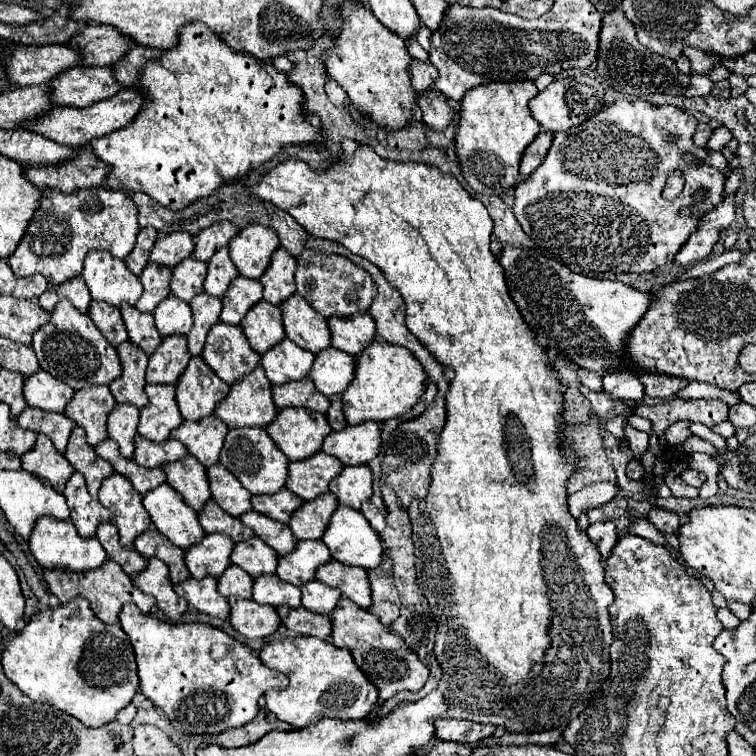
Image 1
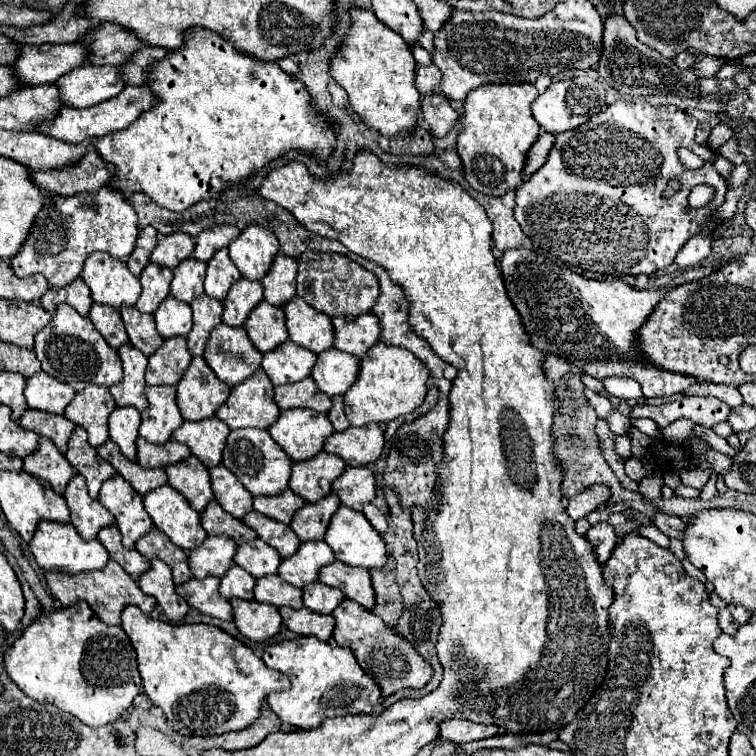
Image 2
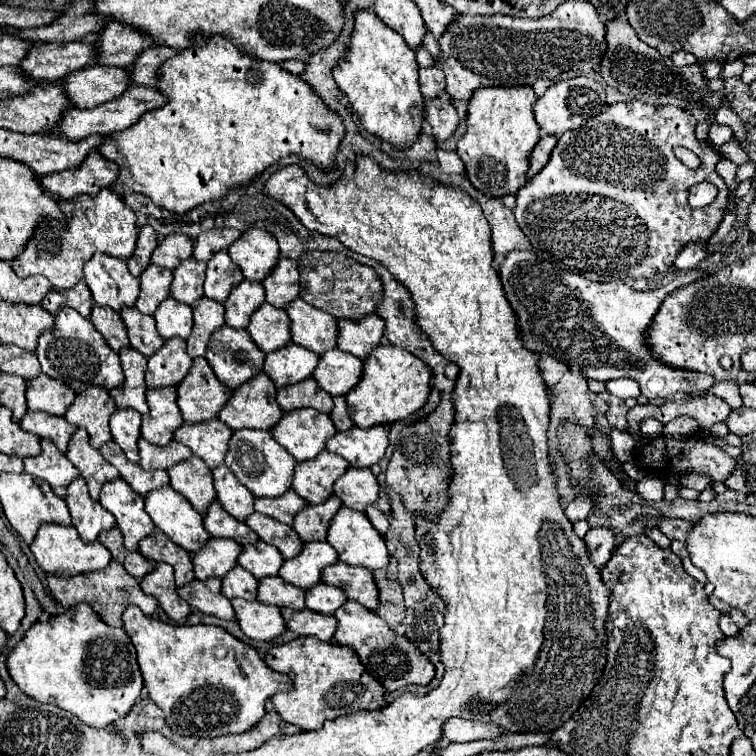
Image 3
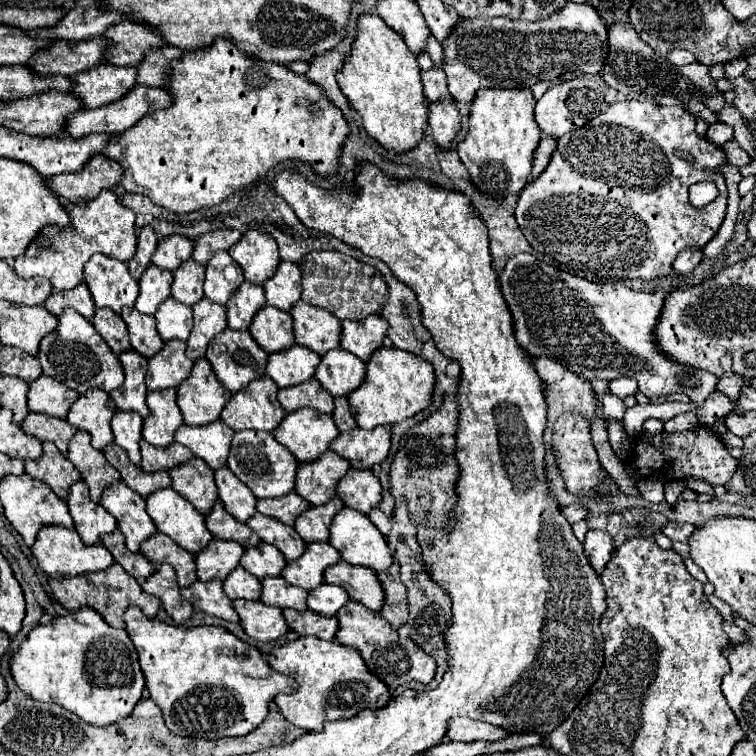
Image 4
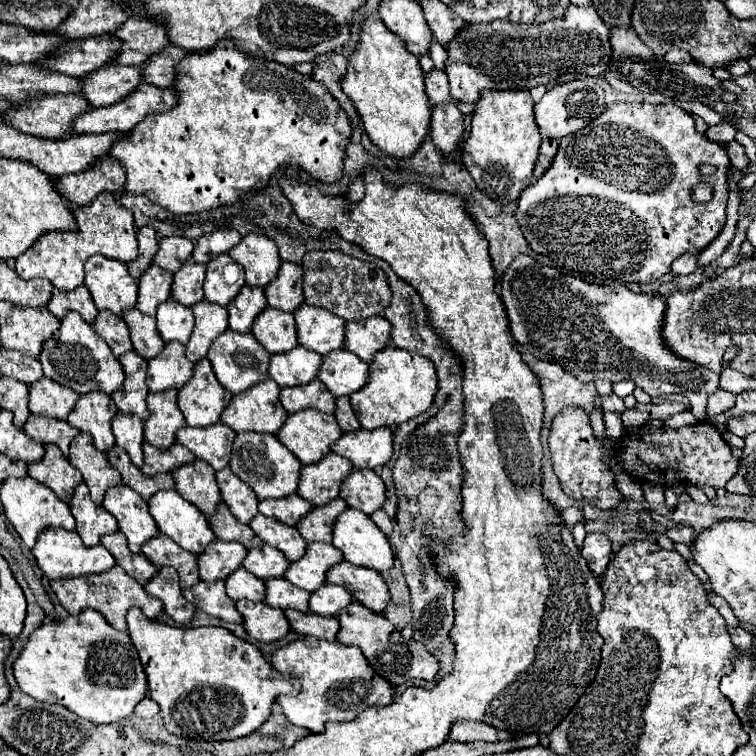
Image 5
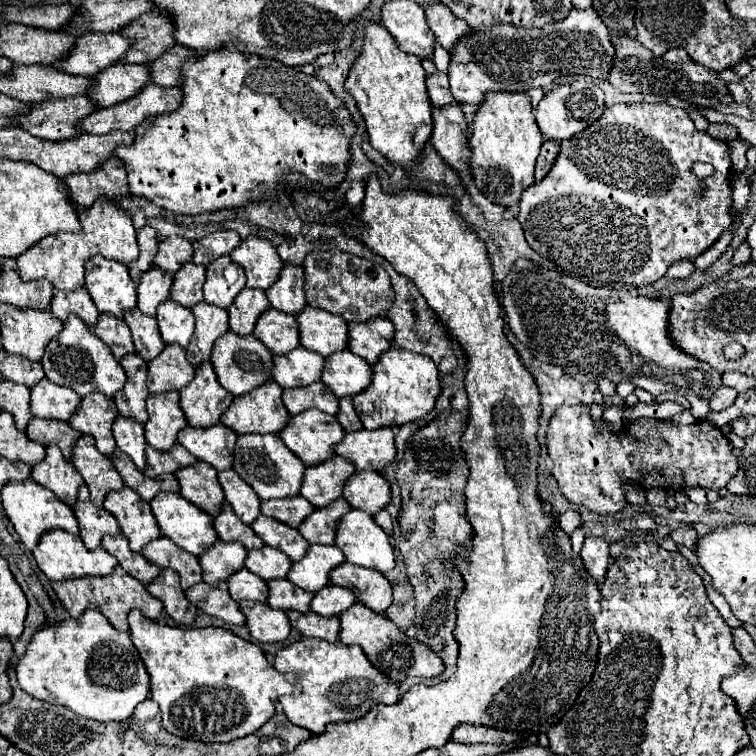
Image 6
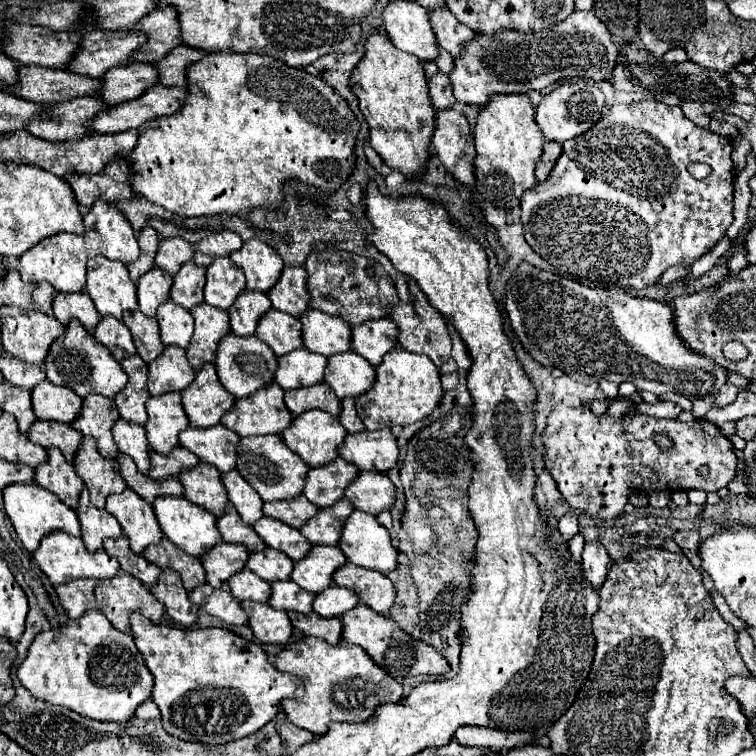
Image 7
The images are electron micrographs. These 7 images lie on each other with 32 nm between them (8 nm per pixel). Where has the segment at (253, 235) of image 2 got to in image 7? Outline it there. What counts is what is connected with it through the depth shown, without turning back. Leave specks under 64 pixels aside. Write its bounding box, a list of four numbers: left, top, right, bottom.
[230,240,284,294]

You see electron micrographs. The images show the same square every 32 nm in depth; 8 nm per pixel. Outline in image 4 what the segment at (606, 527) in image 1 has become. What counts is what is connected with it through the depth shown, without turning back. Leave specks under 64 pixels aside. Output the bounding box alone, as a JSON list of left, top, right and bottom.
[584,530,614,574]

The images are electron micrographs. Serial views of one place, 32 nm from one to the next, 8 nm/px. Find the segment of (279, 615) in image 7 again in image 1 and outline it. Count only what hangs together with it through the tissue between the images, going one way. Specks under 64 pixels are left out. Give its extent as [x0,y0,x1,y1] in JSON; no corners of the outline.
[230,598,280,640]

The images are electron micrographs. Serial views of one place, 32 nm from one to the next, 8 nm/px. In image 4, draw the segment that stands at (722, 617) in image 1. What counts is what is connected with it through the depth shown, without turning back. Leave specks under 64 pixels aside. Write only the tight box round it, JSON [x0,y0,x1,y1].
[724,622,748,644]

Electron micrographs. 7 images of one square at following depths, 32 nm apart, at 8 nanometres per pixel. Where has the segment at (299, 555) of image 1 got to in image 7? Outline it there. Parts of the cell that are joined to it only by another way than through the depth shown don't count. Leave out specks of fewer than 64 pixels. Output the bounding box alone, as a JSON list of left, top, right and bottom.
[290,546,346,592]

